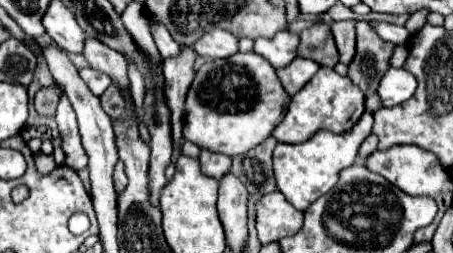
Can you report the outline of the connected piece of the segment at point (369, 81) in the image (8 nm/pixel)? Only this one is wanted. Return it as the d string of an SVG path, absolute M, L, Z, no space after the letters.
M357 22L357 54L349 64L349 78L365 92L367 112L381 108L377 86L389 68L389 56L395 44L381 40L367 22Z

